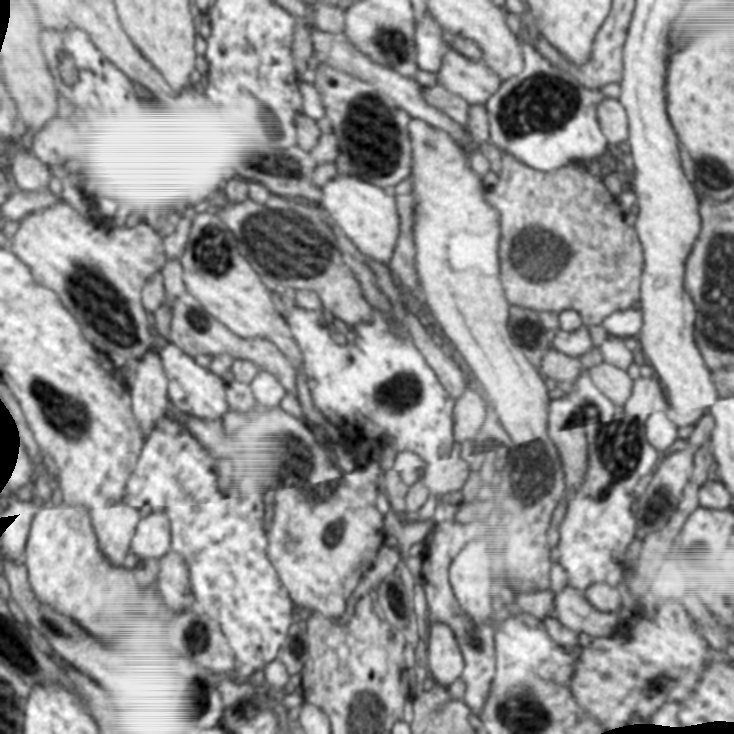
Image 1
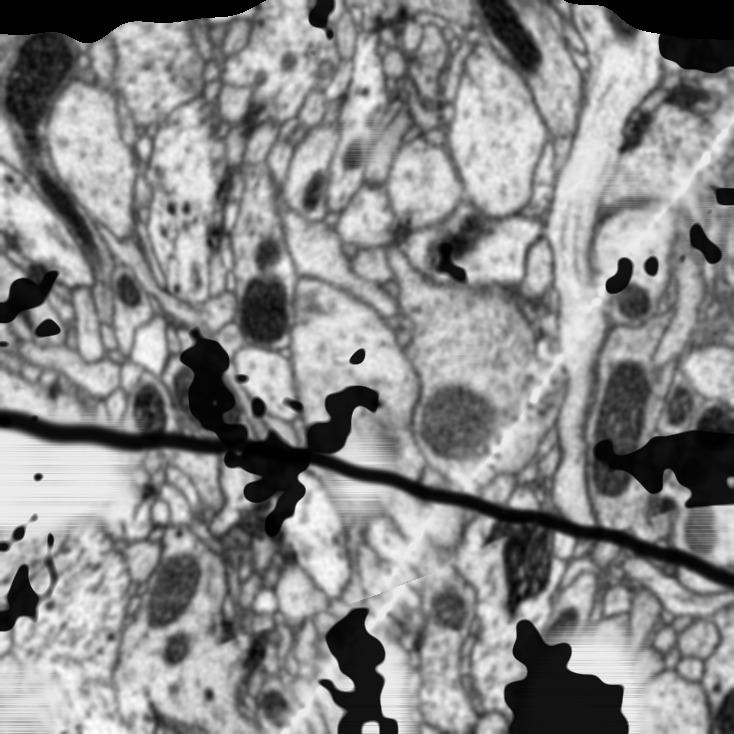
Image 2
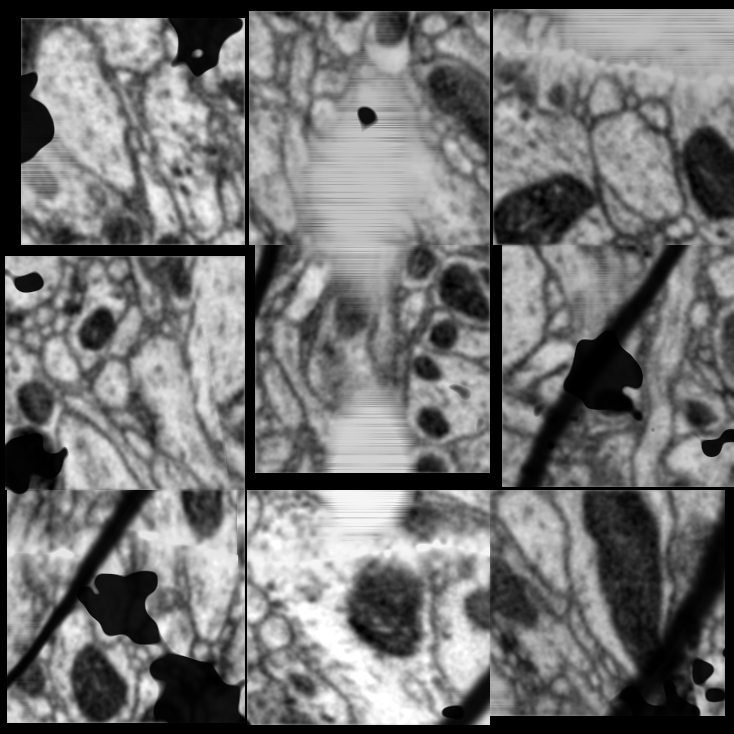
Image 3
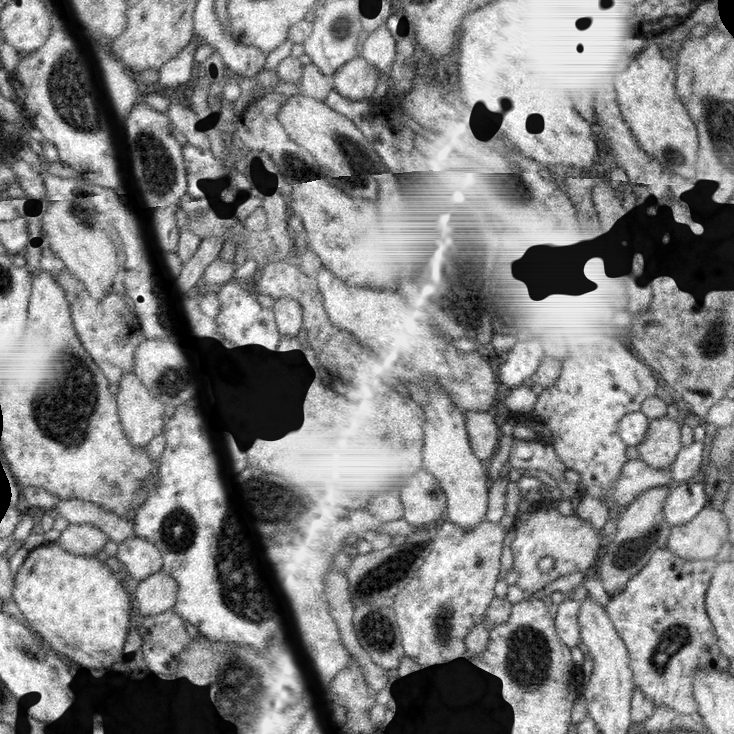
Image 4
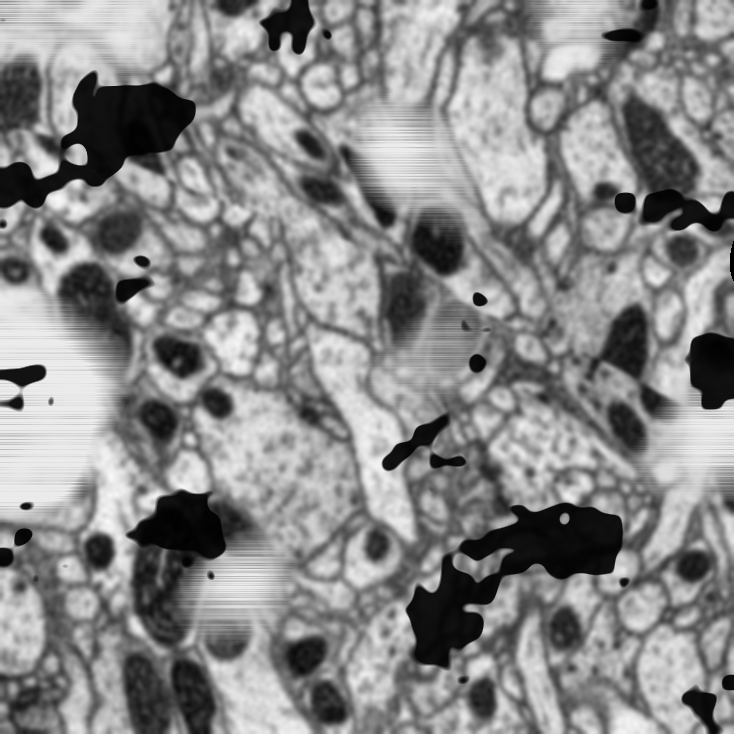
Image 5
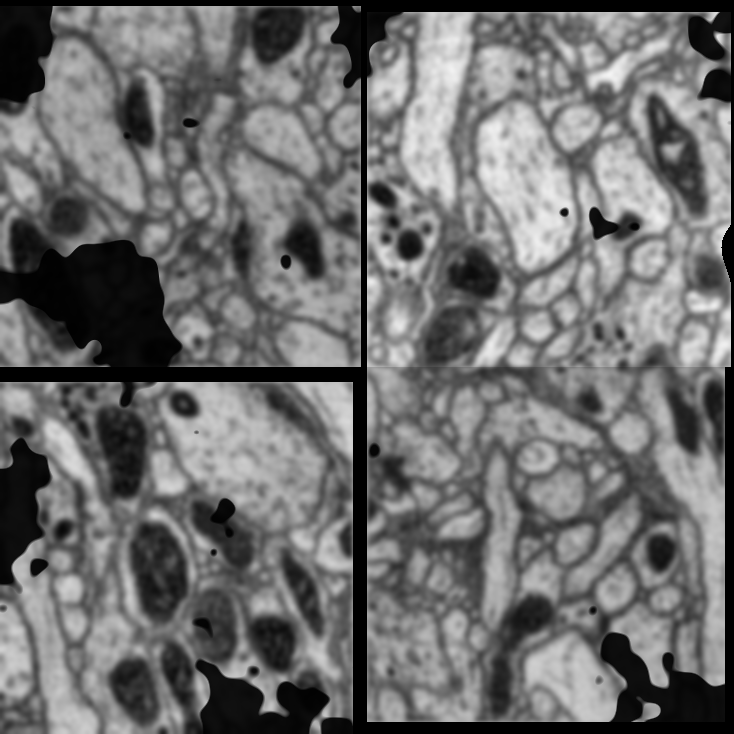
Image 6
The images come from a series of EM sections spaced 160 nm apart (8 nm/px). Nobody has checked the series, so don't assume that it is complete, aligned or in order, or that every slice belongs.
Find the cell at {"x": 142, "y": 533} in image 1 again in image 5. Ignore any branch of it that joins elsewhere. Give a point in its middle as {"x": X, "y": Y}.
{"x": 70, "y": 571}

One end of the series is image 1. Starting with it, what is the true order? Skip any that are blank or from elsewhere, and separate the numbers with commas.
1, 2, 3, 4, 5, 6

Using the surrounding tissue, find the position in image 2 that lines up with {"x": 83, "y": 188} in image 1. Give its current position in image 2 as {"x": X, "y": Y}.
{"x": 27, "y": 329}

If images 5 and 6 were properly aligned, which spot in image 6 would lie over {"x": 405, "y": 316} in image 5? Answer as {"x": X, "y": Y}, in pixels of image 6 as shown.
{"x": 392, "y": 321}

